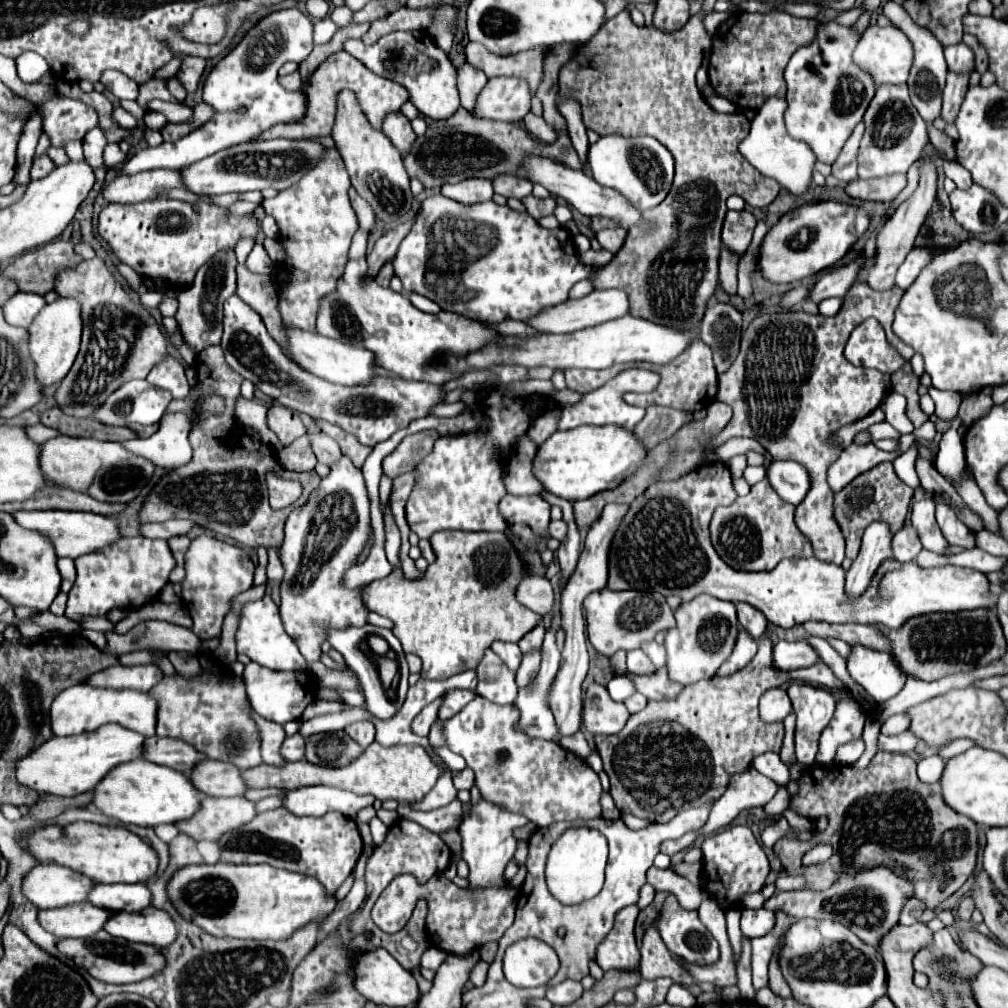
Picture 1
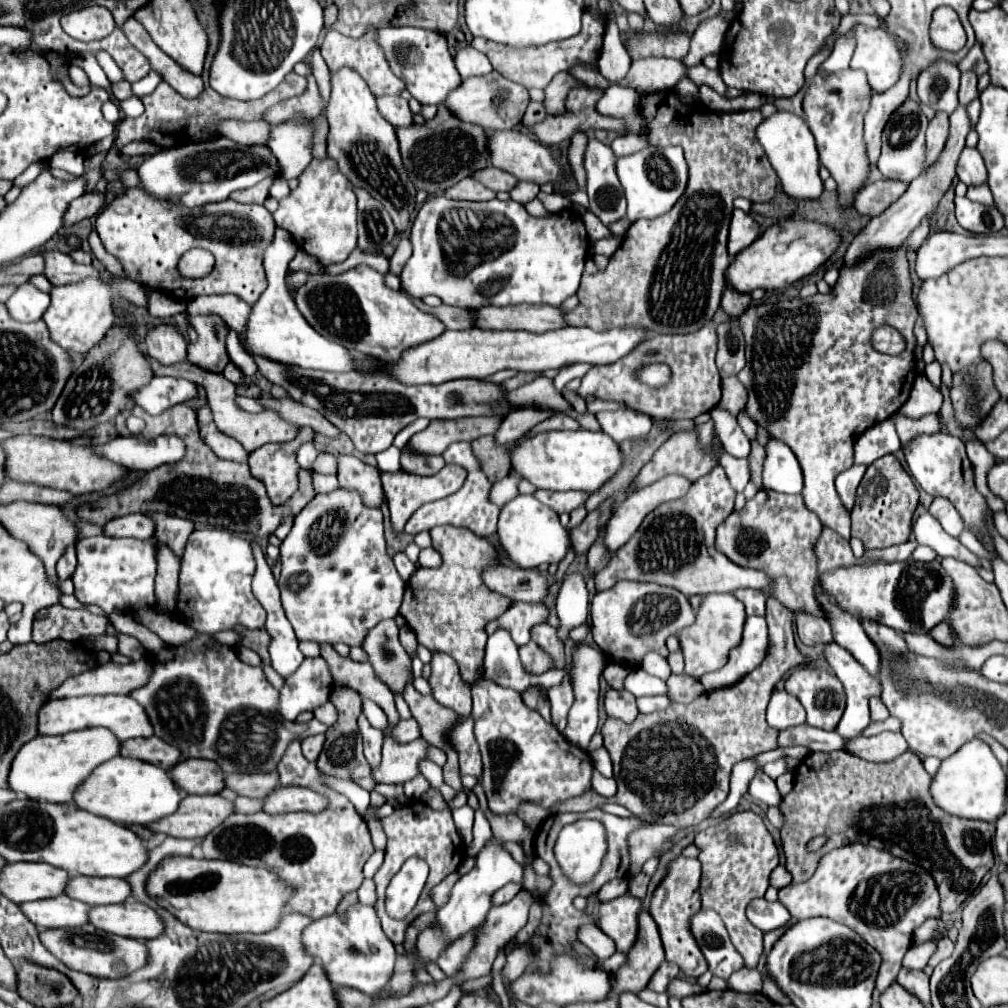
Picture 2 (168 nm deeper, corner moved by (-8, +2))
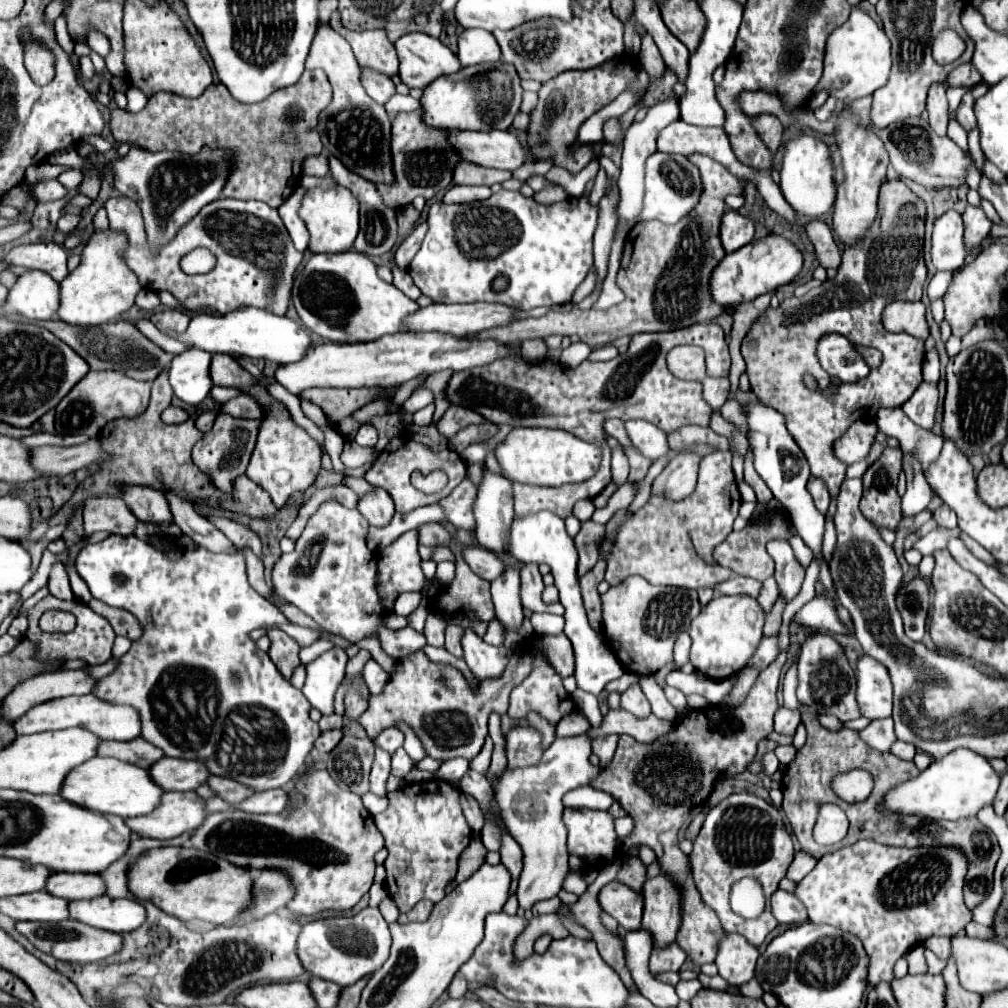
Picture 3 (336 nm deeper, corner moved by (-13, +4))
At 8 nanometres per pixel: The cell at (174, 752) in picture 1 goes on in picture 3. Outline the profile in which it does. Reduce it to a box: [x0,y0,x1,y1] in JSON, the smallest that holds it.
[99,737,163,769]

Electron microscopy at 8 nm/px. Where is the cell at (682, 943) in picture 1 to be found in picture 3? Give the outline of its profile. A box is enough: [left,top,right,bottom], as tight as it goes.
[715,933,759,987]

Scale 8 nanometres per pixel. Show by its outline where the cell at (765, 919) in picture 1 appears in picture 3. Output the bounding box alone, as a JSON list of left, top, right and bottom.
[771,889,807,923]

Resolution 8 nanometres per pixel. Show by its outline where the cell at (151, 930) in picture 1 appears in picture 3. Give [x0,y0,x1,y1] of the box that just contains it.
[71,895,147,933]

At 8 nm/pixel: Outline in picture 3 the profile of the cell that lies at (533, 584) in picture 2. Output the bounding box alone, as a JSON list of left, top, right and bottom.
[463,547,507,581]

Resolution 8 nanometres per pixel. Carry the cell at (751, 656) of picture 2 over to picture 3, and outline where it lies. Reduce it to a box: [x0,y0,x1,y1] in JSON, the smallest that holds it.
[757,577,779,613]

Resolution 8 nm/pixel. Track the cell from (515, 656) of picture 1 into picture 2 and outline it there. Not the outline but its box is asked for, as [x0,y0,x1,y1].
[486,601,548,647]

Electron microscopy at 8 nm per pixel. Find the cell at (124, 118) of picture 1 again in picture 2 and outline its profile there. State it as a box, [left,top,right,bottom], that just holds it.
[102,101,120,123]

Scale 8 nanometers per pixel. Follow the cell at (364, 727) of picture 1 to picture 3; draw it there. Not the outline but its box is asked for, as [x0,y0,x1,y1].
[369,747,391,795]

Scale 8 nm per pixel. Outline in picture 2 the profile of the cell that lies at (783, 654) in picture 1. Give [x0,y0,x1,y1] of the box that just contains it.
[824,643,882,739]

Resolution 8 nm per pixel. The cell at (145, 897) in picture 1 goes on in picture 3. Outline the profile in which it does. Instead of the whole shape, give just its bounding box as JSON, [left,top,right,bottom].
[47,873,107,901]

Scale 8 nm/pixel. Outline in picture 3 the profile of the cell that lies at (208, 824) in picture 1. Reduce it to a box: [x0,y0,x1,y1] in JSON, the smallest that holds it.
[125,791,207,839]

